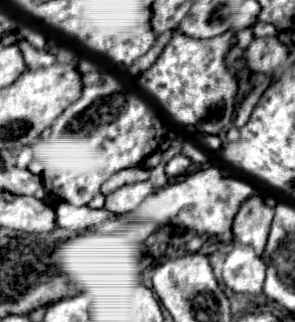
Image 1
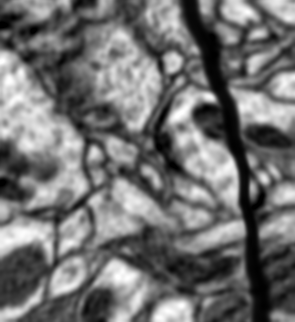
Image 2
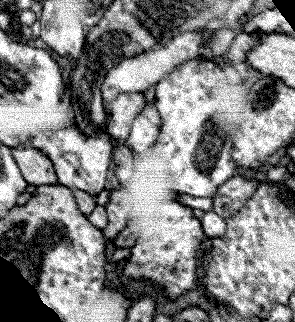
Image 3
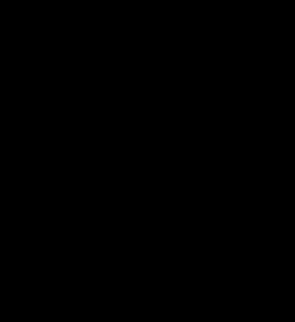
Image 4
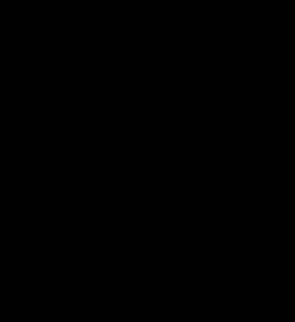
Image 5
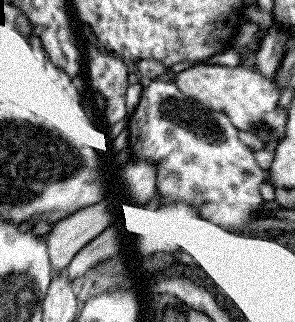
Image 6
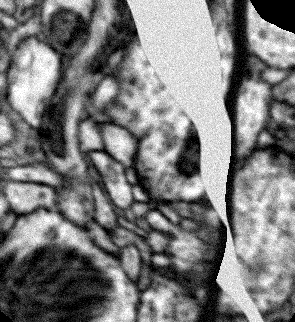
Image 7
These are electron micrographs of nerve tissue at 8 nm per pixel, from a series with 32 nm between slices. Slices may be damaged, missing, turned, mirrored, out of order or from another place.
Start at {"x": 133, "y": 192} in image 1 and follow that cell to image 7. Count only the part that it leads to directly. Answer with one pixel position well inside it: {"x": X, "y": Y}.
{"x": 89, "y": 139}

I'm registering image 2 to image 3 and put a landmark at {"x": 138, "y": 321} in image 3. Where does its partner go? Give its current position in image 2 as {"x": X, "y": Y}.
{"x": 55, "y": 37}

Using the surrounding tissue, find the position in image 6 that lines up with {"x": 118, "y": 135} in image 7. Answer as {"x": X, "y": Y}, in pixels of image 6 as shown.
{"x": 142, "y": 186}

